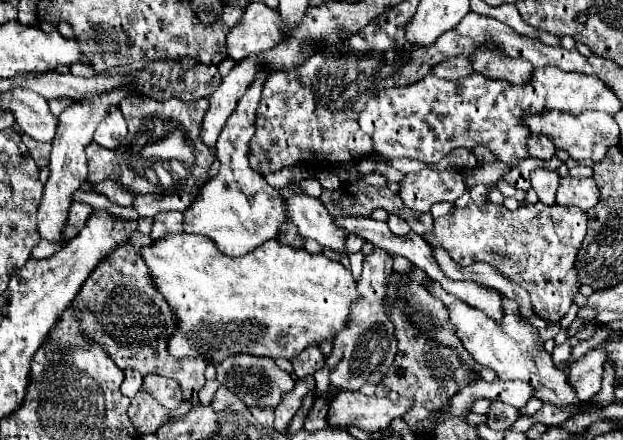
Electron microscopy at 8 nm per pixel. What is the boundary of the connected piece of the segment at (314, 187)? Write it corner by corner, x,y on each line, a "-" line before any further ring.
309,178
309,180
303,180
303,182
297,182
297,186
301,186
301,190
305,190
307,194
313,194
313,196
321,196
323,194
323,186
321,186
321,182
317,180
317,178

